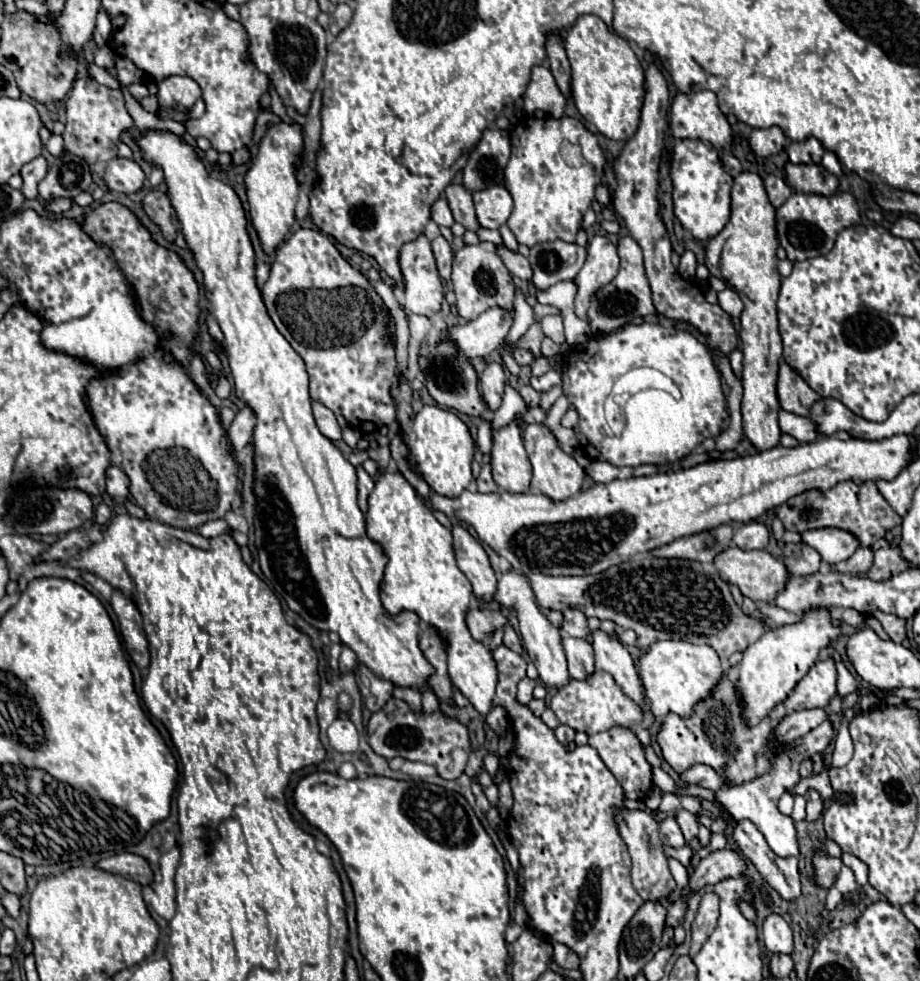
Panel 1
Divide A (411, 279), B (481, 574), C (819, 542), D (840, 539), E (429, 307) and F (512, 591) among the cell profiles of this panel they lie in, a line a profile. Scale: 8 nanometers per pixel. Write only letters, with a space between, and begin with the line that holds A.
A E
B
C D
F

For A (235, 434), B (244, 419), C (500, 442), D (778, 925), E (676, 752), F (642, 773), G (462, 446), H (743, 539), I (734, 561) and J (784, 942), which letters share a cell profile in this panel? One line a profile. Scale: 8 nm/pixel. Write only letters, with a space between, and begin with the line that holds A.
A B
C
D J
E
F
G
H
I

